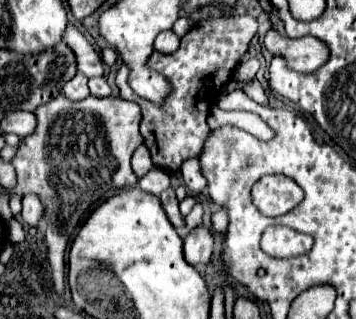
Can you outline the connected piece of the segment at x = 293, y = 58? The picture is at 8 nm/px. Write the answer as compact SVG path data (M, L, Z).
M272 27L264 37L264 45L272 55L284 55L288 67L300 73L312 73L328 59L328 47L322 41L310 36L295 40L286 39Z

